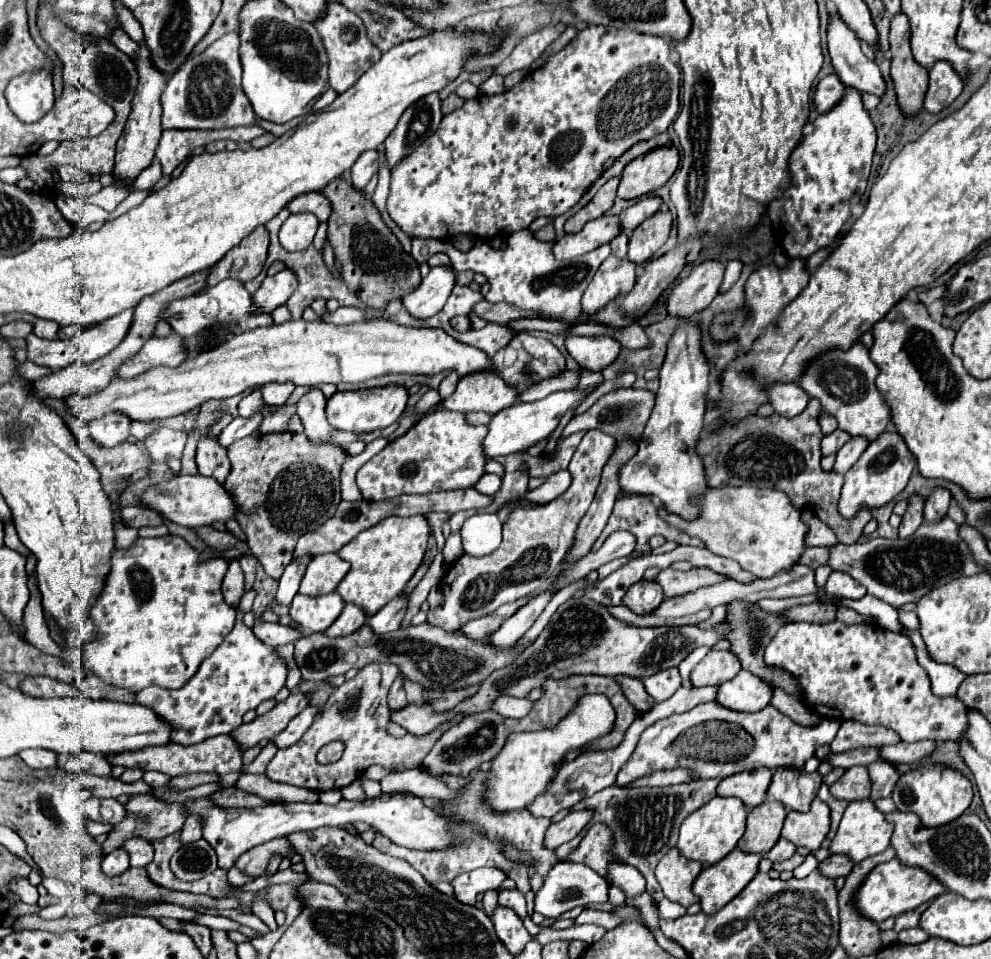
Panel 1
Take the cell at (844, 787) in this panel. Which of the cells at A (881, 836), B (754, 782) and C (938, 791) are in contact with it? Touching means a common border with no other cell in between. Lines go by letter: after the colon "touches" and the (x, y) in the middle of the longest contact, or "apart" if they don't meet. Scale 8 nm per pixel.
A: touches (859, 800)
B: apart
C: apart

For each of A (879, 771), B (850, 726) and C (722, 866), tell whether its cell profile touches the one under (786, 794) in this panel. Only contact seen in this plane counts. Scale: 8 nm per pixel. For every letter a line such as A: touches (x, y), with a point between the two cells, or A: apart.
A: apart
B: apart
C: apart

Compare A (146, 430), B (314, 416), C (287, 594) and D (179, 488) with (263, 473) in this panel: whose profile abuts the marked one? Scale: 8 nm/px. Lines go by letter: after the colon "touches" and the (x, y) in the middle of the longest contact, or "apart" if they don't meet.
A: apart
B: touches (314, 440)
C: touches (284, 568)
D: touches (233, 498)

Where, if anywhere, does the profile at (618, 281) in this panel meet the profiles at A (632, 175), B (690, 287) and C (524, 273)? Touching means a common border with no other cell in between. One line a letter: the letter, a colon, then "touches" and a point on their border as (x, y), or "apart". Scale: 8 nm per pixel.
A: apart
B: apart
C: touches (590, 282)

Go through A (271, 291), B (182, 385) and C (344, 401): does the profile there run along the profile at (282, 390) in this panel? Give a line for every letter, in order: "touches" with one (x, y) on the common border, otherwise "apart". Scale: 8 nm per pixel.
A: apart
B: touches (277, 382)
C: apart

